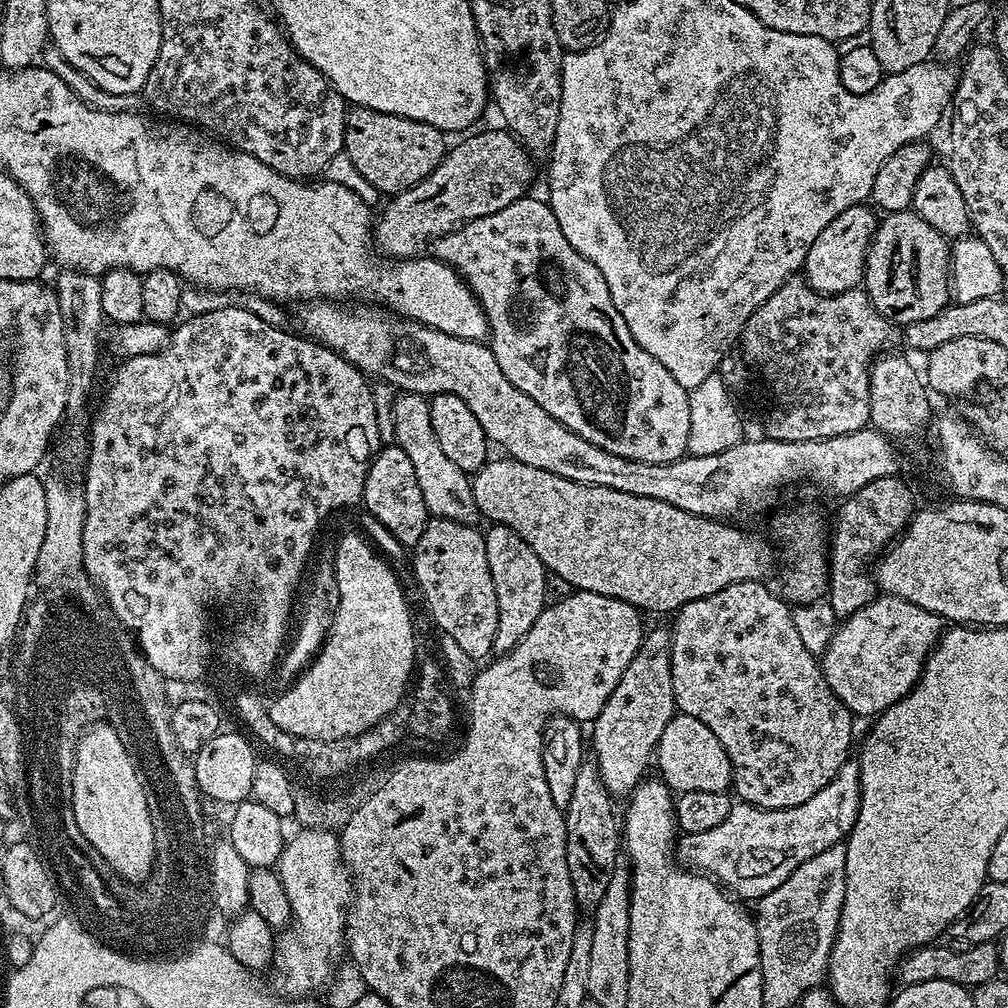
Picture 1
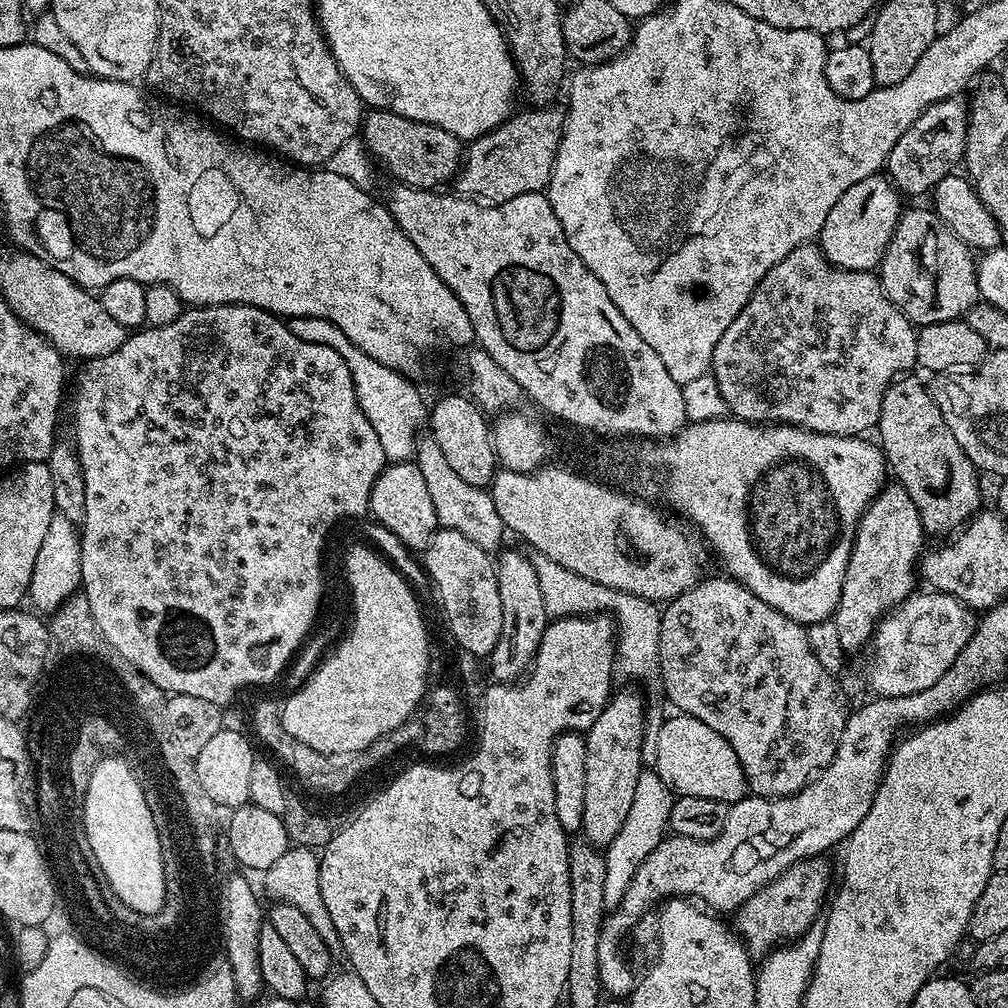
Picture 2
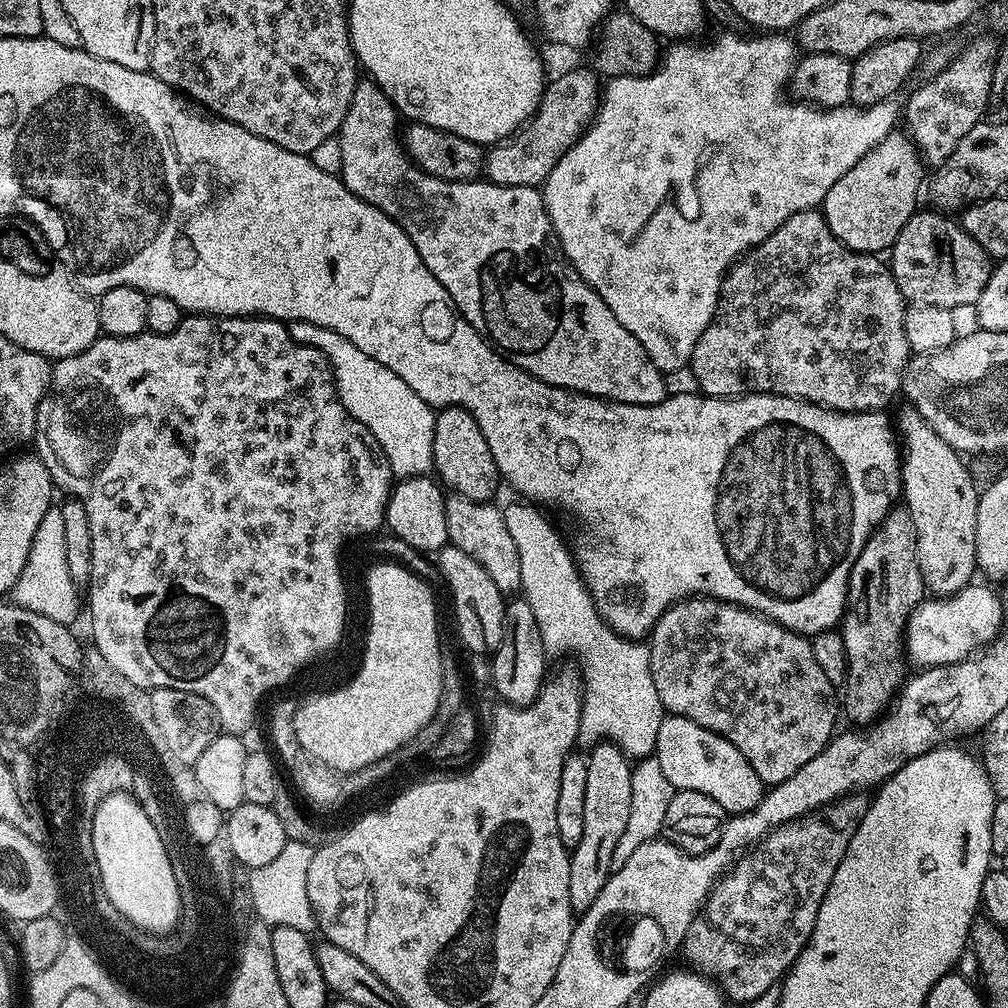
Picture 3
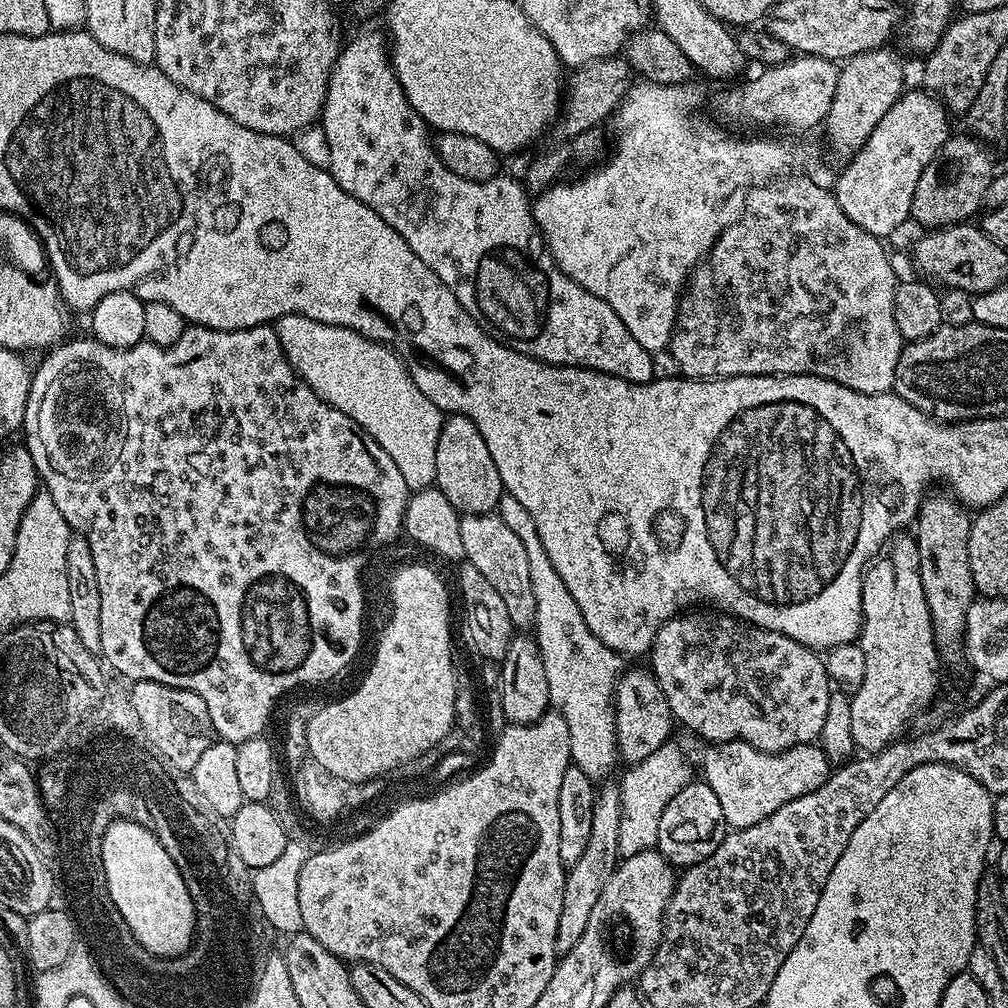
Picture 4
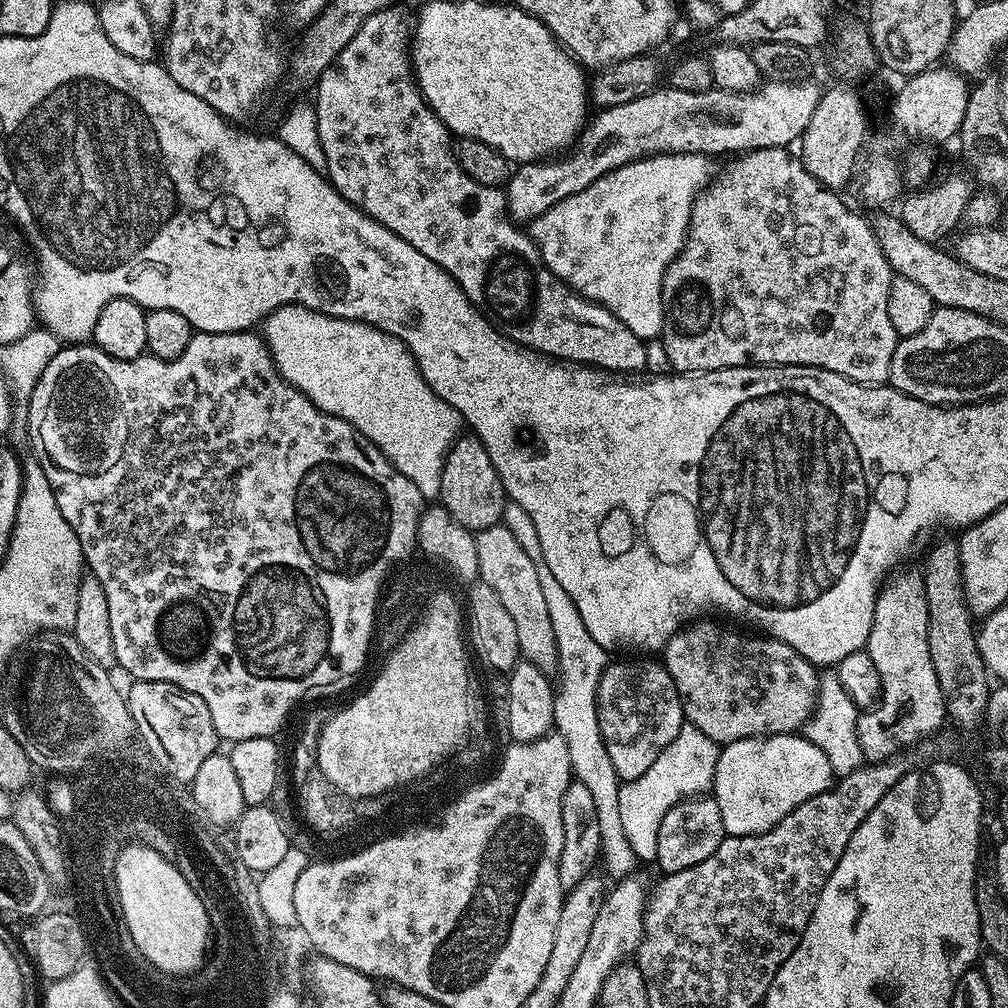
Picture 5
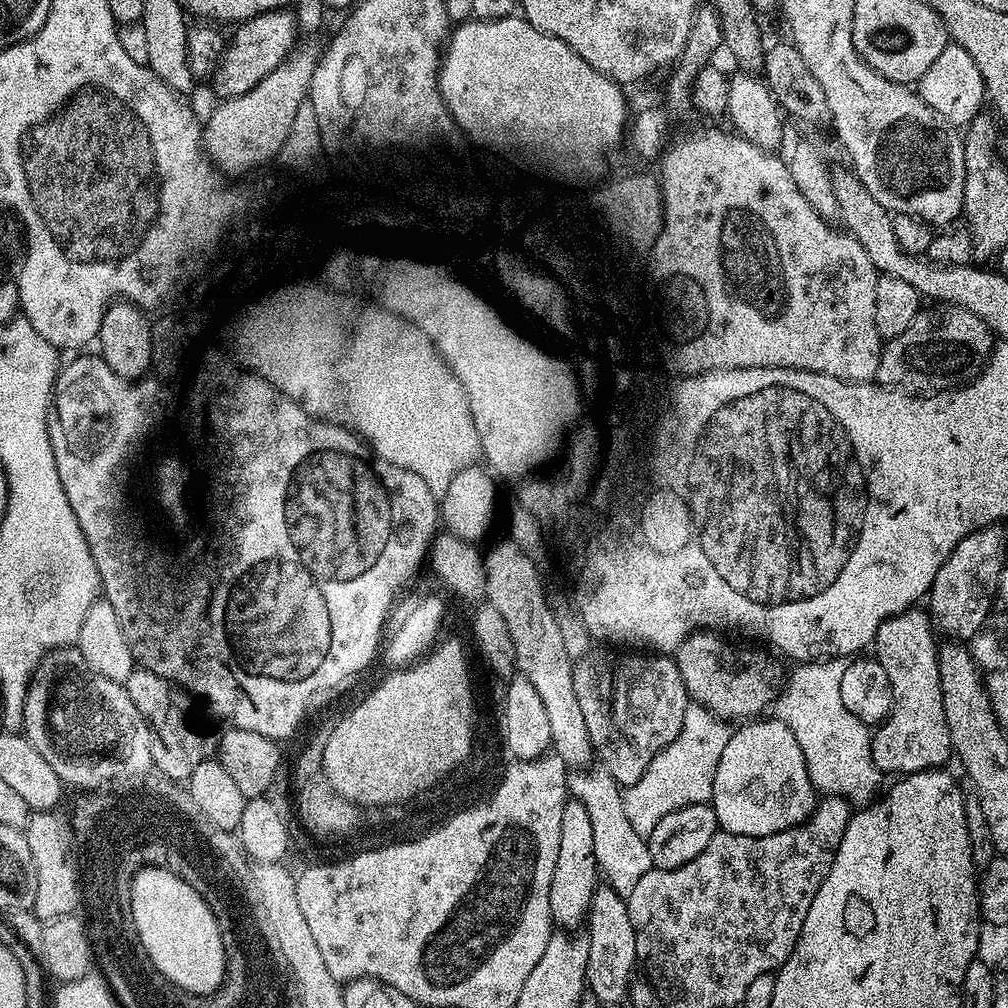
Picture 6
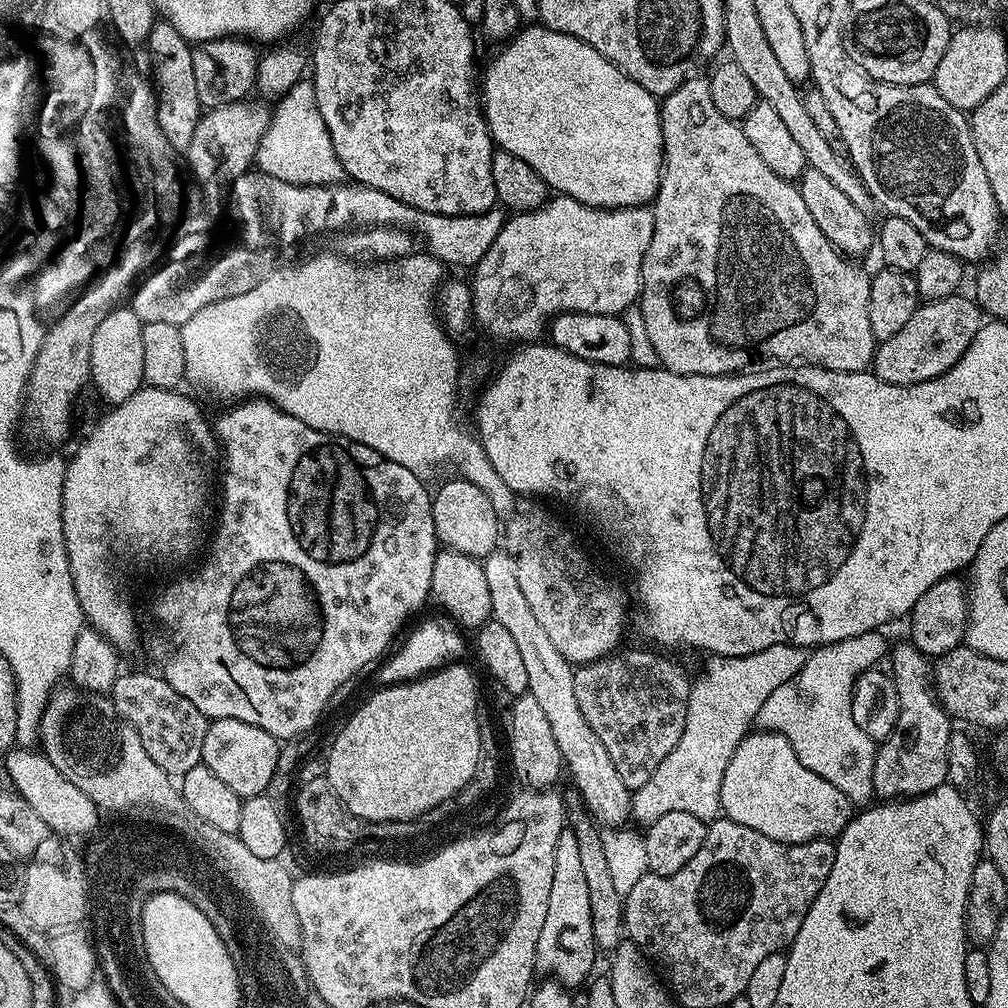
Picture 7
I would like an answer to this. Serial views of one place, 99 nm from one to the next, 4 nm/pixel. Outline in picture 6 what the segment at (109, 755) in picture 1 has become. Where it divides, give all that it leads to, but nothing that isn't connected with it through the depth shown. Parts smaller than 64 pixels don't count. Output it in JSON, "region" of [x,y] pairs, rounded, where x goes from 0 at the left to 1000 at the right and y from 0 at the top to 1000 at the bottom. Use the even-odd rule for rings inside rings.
{"region":[[[163,859],[140,861],[131,870],[131,907],[140,939],[167,976],[194,990],[209,989],[218,973],[220,927],[208,899],[186,874]]]}

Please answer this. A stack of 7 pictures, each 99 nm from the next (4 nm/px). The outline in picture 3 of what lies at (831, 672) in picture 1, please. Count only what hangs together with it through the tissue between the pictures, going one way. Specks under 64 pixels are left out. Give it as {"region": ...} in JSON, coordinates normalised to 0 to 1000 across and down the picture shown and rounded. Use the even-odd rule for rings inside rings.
{"region":[[[965,577],[945,591],[913,596],[897,623],[897,646],[900,654],[910,659],[910,664],[930,663],[956,655],[980,642],[992,630],[997,622],[996,599],[979,583],[981,580],[976,579]]]}

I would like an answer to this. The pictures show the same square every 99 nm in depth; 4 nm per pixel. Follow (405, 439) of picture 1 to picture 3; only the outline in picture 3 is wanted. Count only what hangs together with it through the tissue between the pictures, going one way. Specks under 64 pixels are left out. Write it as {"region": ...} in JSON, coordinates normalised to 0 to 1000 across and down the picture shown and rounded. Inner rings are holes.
{"region":[[[451,490],[445,491],[441,495],[440,501],[442,502],[442,526],[447,543],[462,546],[462,550],[466,550],[480,563],[482,569],[486,569],[487,575],[494,581],[496,587],[501,589],[515,588],[518,564],[514,562],[514,545],[510,542],[510,534],[506,534],[506,526],[502,526],[499,507],[495,503],[491,504],[491,499],[467,496]]]}

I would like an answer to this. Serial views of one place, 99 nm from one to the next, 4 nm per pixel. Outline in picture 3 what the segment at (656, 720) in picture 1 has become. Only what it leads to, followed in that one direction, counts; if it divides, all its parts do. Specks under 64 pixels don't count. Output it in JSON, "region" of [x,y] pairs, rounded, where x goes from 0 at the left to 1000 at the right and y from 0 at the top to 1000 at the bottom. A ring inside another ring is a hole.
{"region":[[[596,736],[586,739],[581,753],[581,797],[579,811],[577,812],[577,835],[573,835],[571,841],[565,845],[565,899],[568,906],[578,907],[582,901],[597,887],[597,879],[607,870],[609,858],[609,839],[617,831],[621,823],[621,814],[625,813],[625,772],[627,771],[628,759],[618,744],[606,736]]]}

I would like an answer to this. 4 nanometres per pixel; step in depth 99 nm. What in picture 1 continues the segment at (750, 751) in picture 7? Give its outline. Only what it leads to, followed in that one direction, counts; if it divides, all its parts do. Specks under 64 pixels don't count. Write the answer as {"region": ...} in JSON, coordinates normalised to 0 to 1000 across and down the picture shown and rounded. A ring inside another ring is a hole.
{"region":[[[672,708],[657,724],[657,732],[651,737],[649,747],[650,761],[655,761],[654,773],[658,774],[668,787],[674,788],[685,784],[708,784],[709,786],[722,786],[726,781],[726,757],[712,732],[708,732],[708,724],[704,720],[696,720],[692,712],[685,712],[678,708]]]}

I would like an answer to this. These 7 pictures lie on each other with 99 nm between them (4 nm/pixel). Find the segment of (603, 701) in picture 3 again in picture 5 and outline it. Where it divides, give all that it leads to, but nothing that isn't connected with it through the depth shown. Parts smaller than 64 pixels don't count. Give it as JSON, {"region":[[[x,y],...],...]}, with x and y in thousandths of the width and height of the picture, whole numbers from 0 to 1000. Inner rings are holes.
{"region":[[[505,499],[500,505],[500,523],[514,534],[518,546],[522,546],[530,566],[534,568],[534,578],[538,581],[538,589],[542,596],[546,618],[550,624],[550,637],[554,637],[554,686],[550,696],[550,722],[562,736],[562,744],[565,744],[565,760],[570,774],[585,783],[589,791],[589,800],[593,804],[593,827],[597,827],[595,836],[595,853],[598,864],[604,870],[623,871],[633,860],[633,854],[625,839],[621,826],[617,823],[613,805],[613,784],[616,774],[609,764],[609,756],[605,756],[605,748],[601,748],[599,733],[593,720],[591,707],[591,686],[595,670],[605,658],[604,648],[589,633],[585,633],[585,625],[581,625],[581,617],[577,617],[577,609],[573,609],[573,601],[565,594],[565,589],[558,585],[558,580],[550,574],[546,562],[542,562],[542,554],[538,554],[538,541],[534,539],[534,526],[530,526],[530,518],[526,518],[526,510],[518,506],[518,502]]]}

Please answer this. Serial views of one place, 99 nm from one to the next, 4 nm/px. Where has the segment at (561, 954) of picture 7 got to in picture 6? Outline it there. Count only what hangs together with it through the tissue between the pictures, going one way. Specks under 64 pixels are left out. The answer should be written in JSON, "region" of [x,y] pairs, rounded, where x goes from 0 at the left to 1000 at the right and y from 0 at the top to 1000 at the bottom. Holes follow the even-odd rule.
{"region":[[[564,793],[558,804],[558,832],[554,834],[554,855],[550,855],[550,875],[546,875],[546,907],[553,922],[571,923],[574,917],[576,920],[580,916],[592,876],[585,808],[581,808],[581,800],[577,800],[577,796]]]}

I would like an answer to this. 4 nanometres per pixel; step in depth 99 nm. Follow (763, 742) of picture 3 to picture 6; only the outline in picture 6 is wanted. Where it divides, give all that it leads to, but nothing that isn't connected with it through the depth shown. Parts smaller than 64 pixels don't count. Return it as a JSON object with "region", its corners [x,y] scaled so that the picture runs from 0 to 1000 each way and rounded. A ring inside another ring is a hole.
{"region":[[[696,625],[688,629],[671,644],[669,654],[673,665],[677,669],[677,677],[681,681],[684,691],[689,697],[701,702],[703,706],[713,710],[715,714],[723,716],[742,716],[753,711],[758,701],[770,694],[776,683],[774,663],[758,647],[745,647],[742,643],[730,644],[728,640],[721,639],[717,630],[709,629],[704,625]]]}

